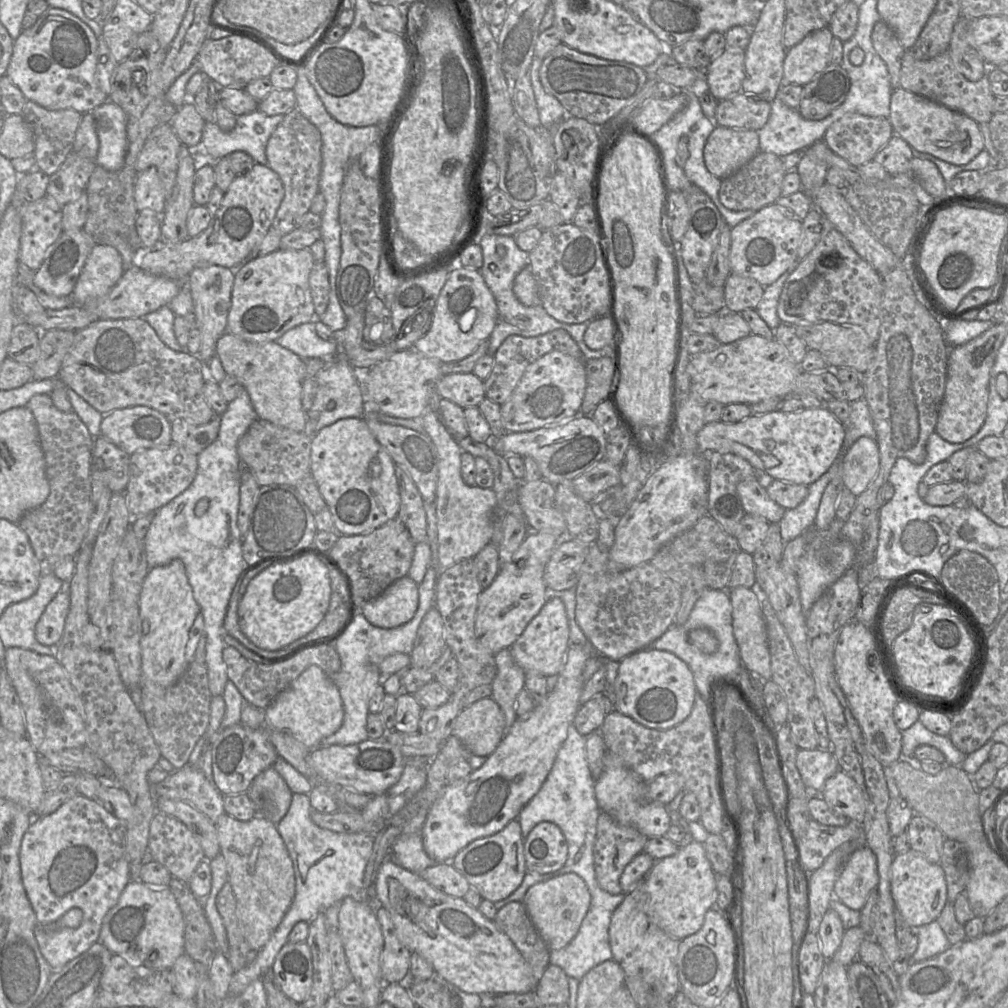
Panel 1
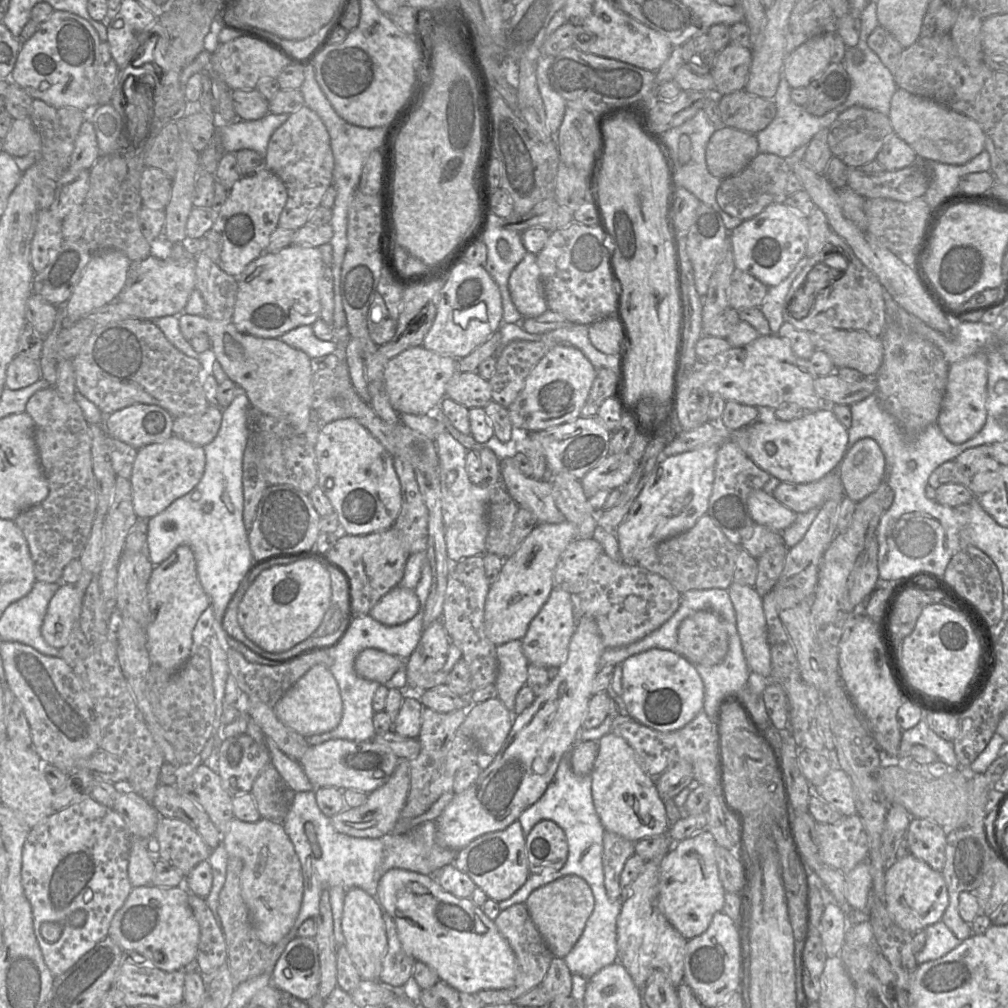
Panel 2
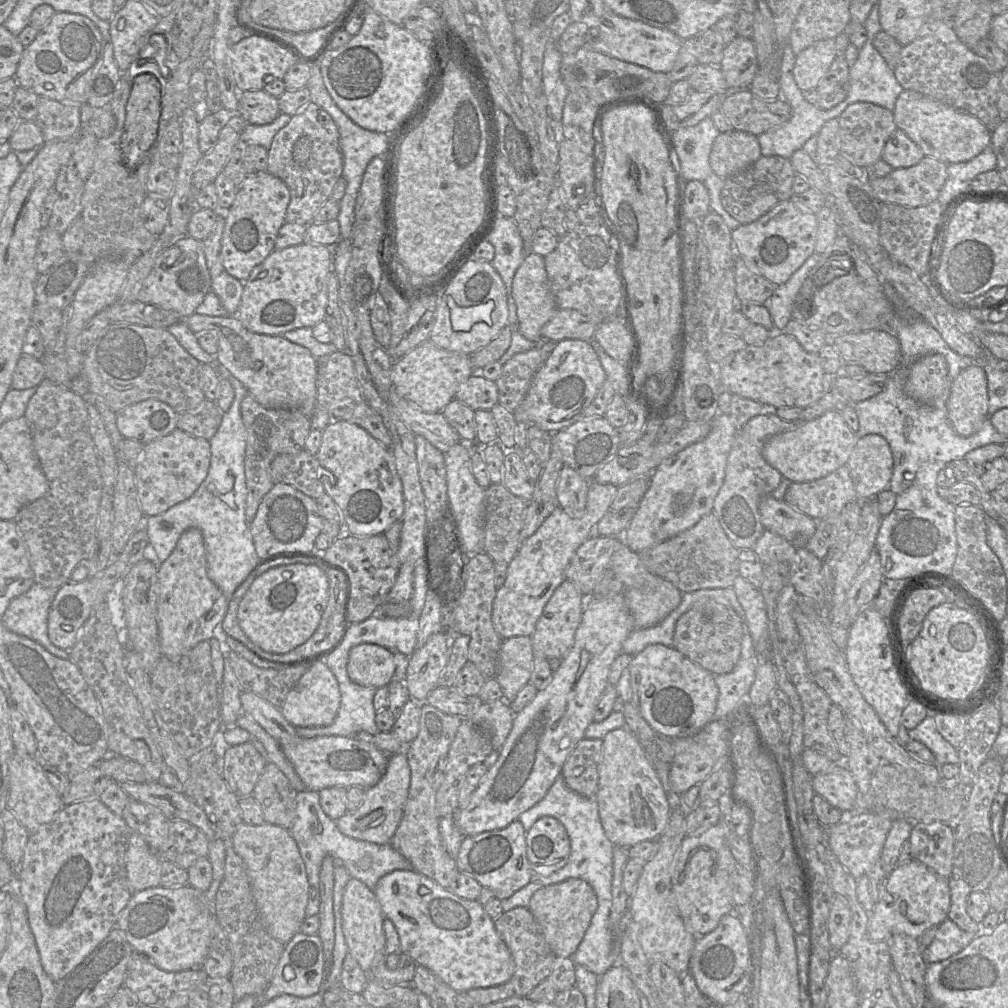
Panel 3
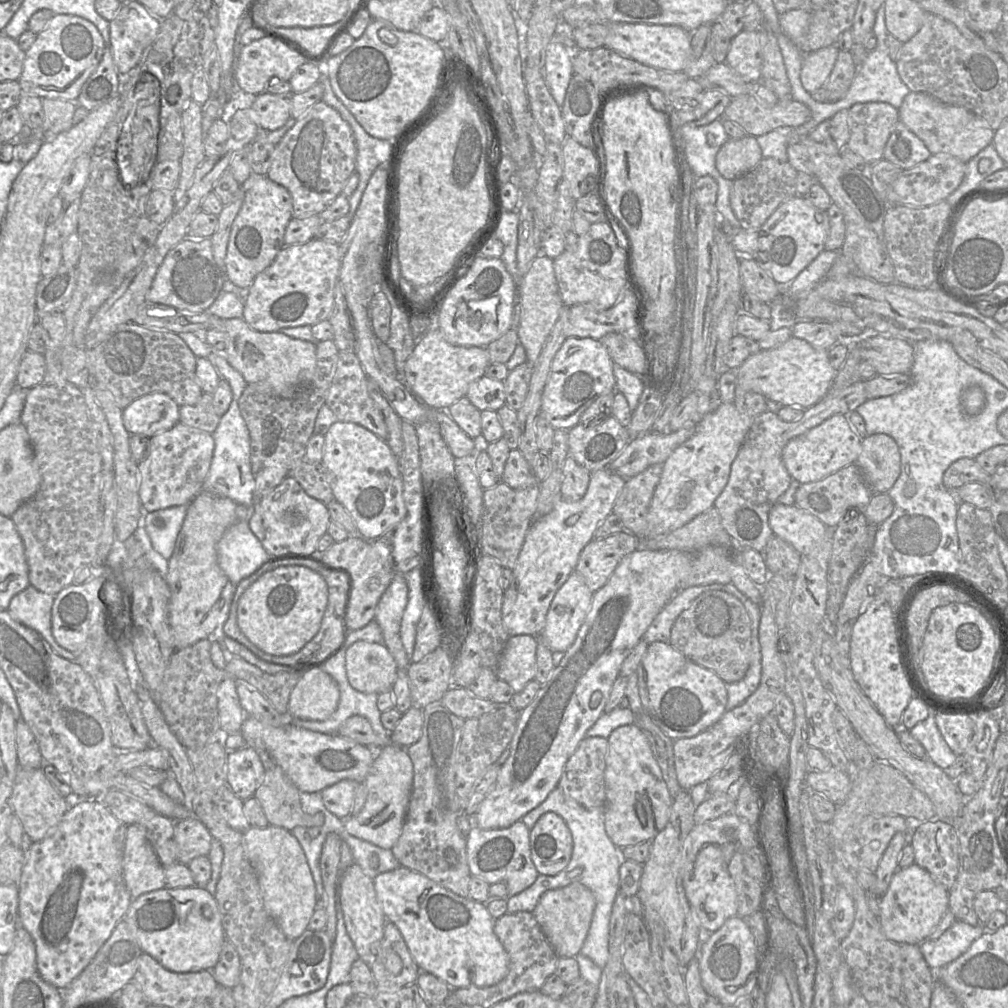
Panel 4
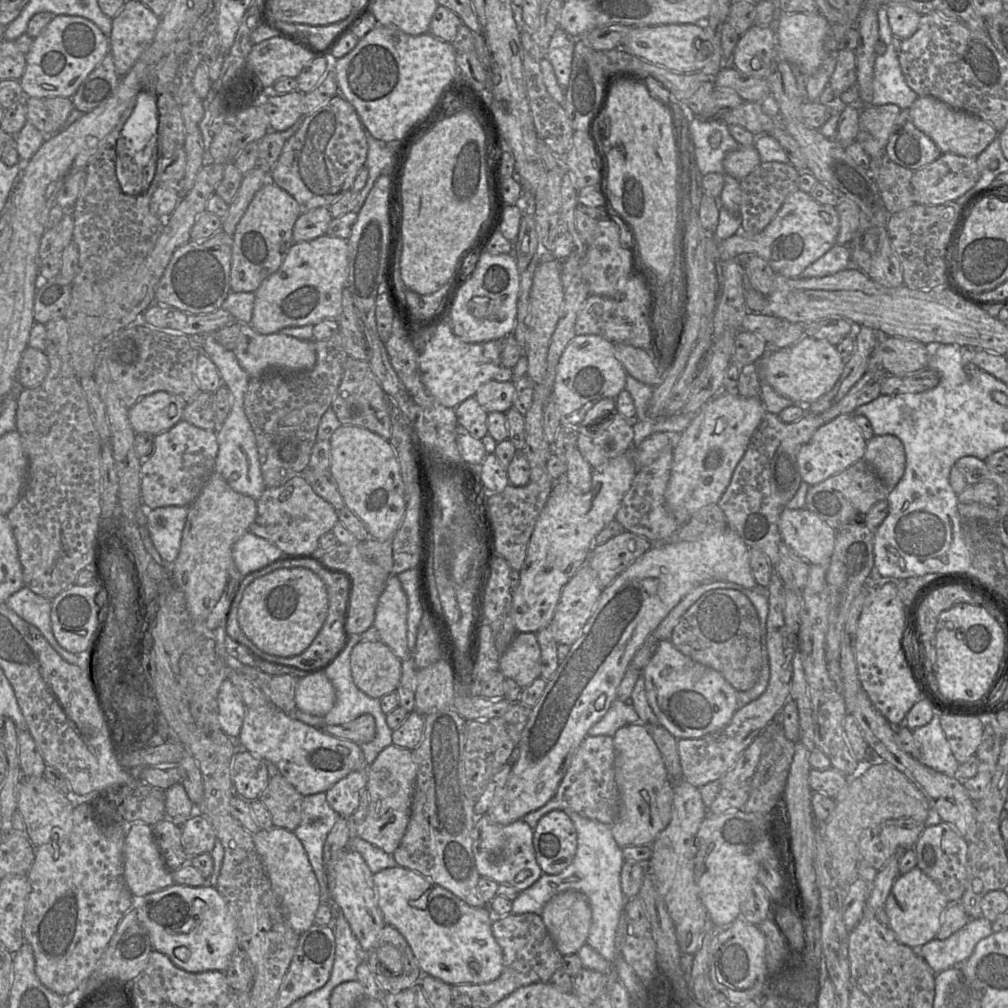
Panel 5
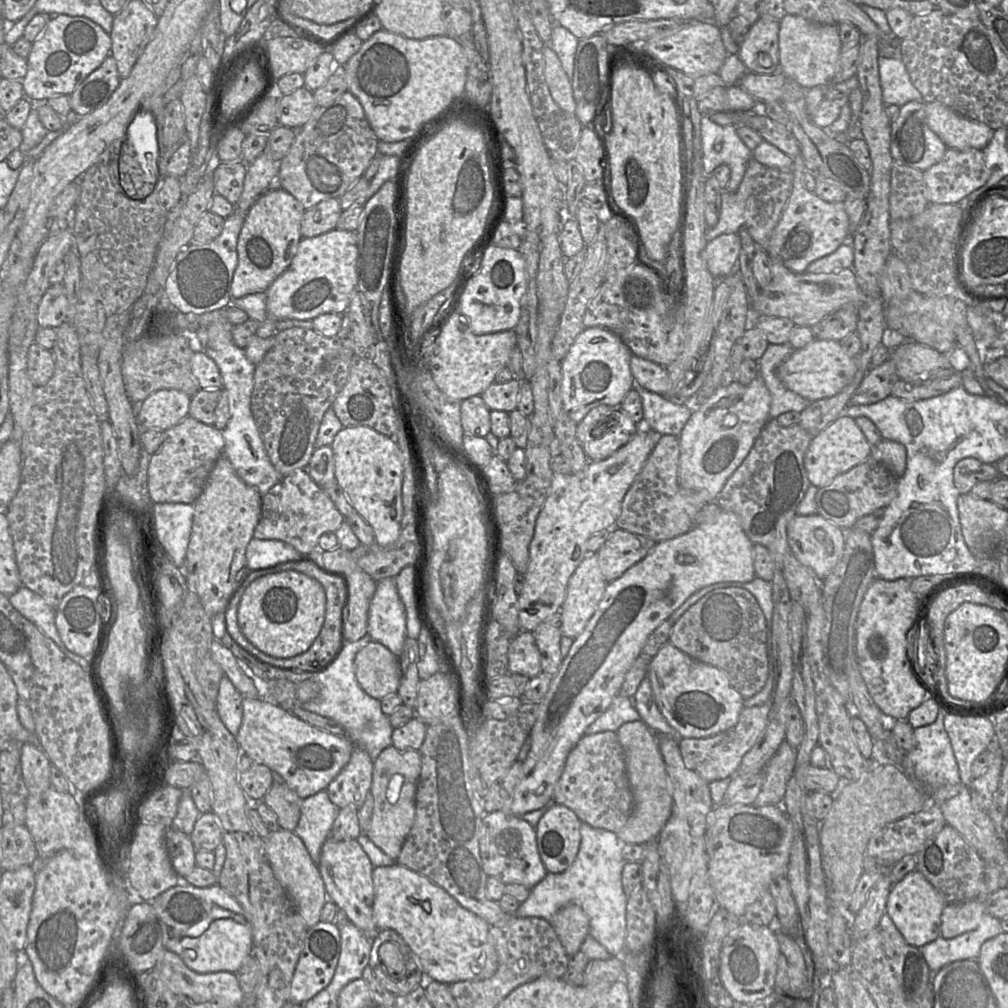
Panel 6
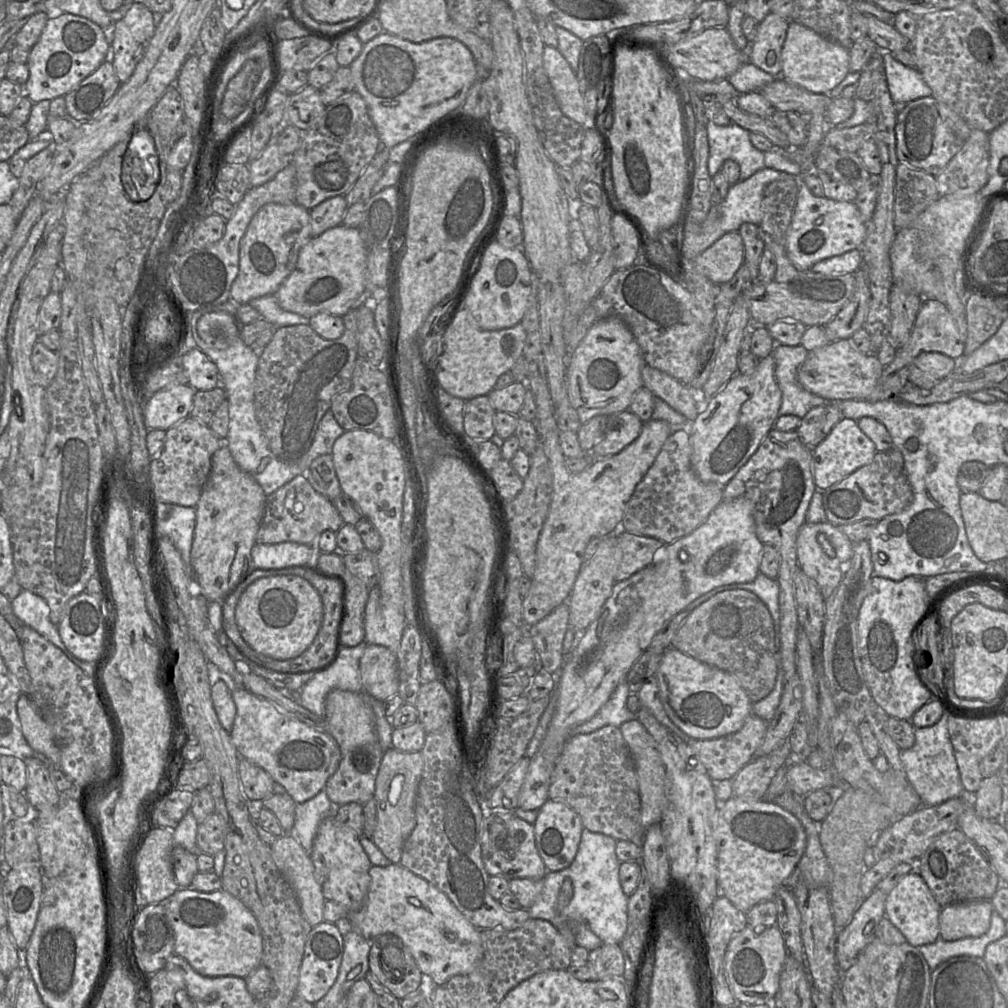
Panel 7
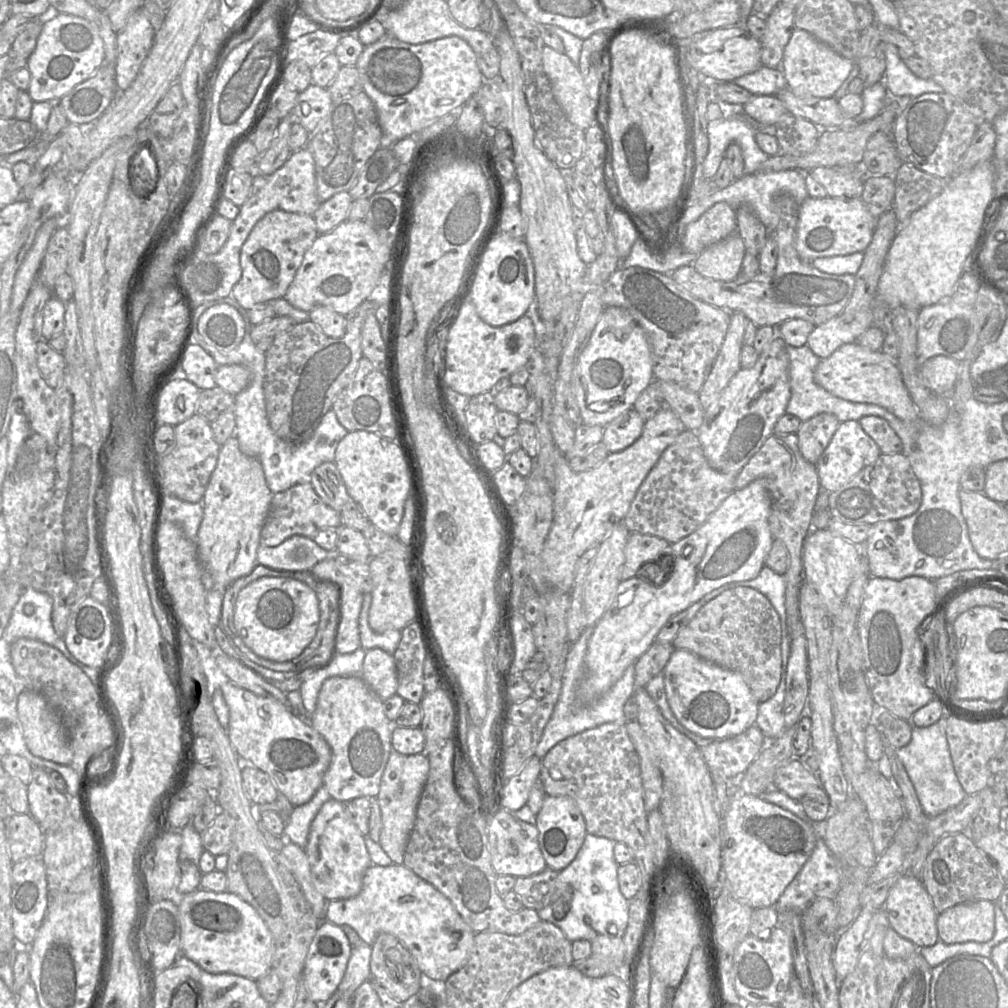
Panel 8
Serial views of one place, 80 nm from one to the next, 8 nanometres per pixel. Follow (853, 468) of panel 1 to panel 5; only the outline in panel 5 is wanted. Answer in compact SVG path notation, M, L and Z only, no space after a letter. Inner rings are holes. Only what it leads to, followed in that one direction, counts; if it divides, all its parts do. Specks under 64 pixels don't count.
M874 435L866 443L865 460L881 481L892 489L902 478L906 467L903 443L894 435Z

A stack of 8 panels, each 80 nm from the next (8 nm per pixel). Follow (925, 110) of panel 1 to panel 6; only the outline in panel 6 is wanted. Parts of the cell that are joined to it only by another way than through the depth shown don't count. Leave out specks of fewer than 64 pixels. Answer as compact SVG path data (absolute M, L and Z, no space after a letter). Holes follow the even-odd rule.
M938 101L925 102L925 113L929 128L948 148L983 150L995 131L985 123L967 118Z

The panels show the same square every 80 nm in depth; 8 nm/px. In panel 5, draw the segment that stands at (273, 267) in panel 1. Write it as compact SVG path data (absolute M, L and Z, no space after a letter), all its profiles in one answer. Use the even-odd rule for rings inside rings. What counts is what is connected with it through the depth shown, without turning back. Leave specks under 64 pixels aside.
M325 234L295 242L278 270L264 279L254 292L250 324L260 334L271 334L284 327L314 325L325 318L337 318L342 312L342 292L347 279L347 240Z

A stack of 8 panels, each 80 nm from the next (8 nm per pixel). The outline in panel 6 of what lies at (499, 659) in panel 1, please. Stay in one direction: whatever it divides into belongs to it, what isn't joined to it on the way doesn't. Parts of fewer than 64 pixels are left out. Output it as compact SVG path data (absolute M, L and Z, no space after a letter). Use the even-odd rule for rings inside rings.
M520 631L512 638L508 648L508 671L529 679L542 672L540 652L530 631Z

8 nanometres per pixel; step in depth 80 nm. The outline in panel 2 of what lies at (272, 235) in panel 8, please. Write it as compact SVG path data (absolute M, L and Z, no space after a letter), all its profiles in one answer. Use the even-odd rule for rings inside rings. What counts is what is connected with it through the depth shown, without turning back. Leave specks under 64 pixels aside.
M266 167L251 176L241 177L229 190L210 230L200 238L187 237L181 244L190 254L206 254L224 272L237 278L249 263L265 252L270 235L278 227L287 197L283 181Z

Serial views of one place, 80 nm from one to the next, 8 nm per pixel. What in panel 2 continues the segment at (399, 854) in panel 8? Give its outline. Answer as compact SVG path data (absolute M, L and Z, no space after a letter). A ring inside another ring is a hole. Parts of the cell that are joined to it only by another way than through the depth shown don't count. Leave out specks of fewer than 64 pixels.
M399 759L392 775L385 784L367 794L364 803L356 808L345 808L330 818L334 829L357 838L379 838L391 833L407 802L410 788L409 759Z

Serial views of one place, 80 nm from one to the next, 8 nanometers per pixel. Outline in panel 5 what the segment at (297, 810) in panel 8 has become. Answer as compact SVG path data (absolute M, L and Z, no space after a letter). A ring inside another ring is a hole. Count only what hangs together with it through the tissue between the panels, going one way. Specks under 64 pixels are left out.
M324 792L303 796L301 822L293 831L301 842L319 883L322 904L331 901L326 868L323 864L323 846L329 831L339 817L328 804Z

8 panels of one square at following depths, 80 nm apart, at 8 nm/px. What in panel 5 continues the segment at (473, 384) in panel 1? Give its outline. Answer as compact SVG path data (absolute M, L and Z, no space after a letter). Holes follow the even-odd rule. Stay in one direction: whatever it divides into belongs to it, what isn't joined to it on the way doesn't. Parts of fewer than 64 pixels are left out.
M492 379L478 389L474 398L487 413L505 413L513 407L515 393L513 381L498 382Z

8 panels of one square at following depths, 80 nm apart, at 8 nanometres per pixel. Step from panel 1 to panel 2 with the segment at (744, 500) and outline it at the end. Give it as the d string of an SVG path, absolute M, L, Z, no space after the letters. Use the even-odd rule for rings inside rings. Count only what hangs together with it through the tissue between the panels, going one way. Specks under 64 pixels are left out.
M763 489L753 490L748 497L752 518L758 524L782 532L796 519L797 513L779 502Z

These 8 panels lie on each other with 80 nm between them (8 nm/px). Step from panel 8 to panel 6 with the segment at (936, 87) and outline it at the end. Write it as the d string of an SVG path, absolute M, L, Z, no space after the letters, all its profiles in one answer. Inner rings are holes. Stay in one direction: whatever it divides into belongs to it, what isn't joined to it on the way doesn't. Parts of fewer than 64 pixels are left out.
M879 56L879 77L885 105L902 107L910 101L924 101L912 84L902 60Z

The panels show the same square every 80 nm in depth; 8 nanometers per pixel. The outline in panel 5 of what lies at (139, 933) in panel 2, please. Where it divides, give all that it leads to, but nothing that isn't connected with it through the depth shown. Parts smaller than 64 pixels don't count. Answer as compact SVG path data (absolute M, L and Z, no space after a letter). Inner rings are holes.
M174 883L142 898L135 897L133 908L136 909L139 922L149 933L153 950L168 956L178 968L191 973L225 971L227 969L231 956L238 946L237 927L226 901L216 887L208 884L190 887Z

